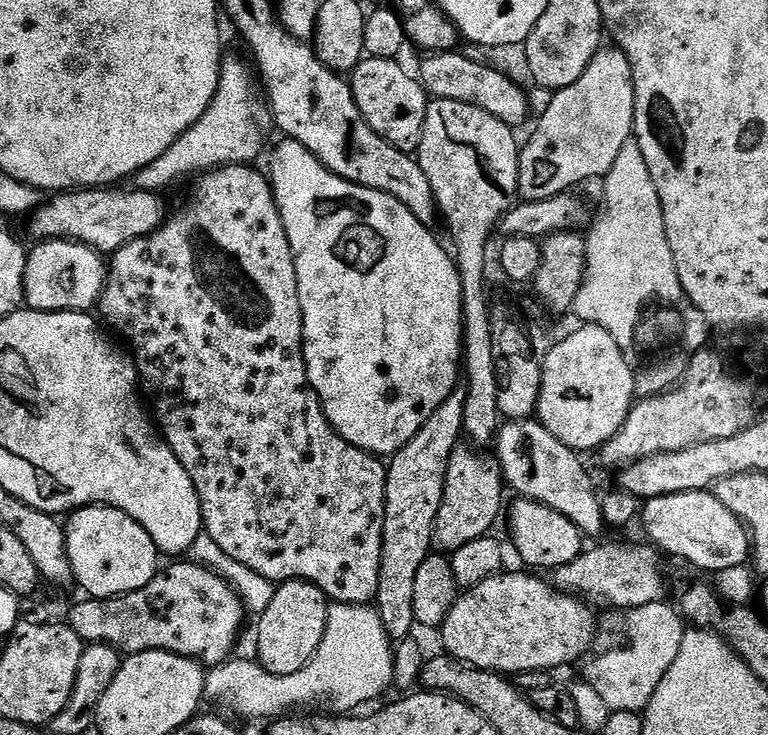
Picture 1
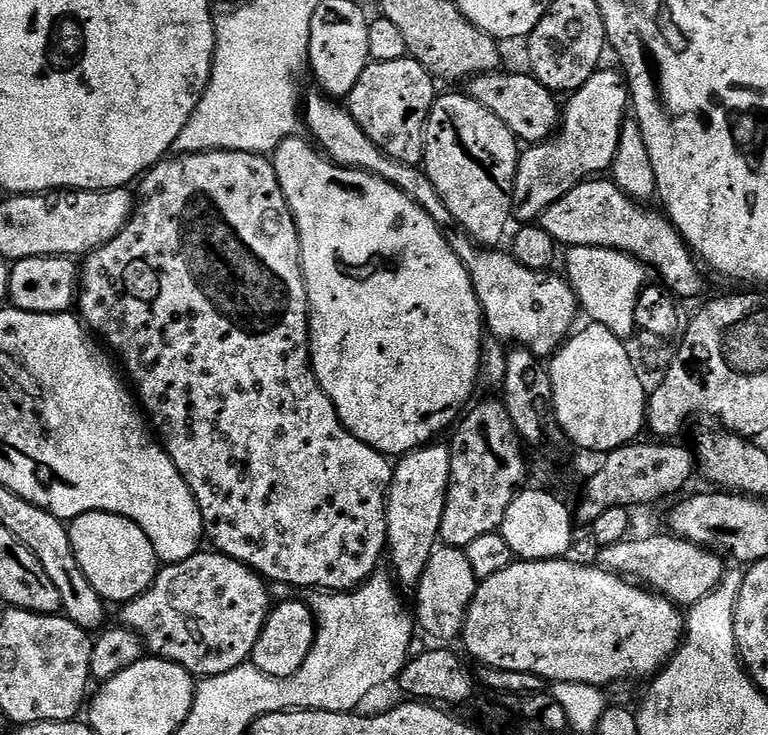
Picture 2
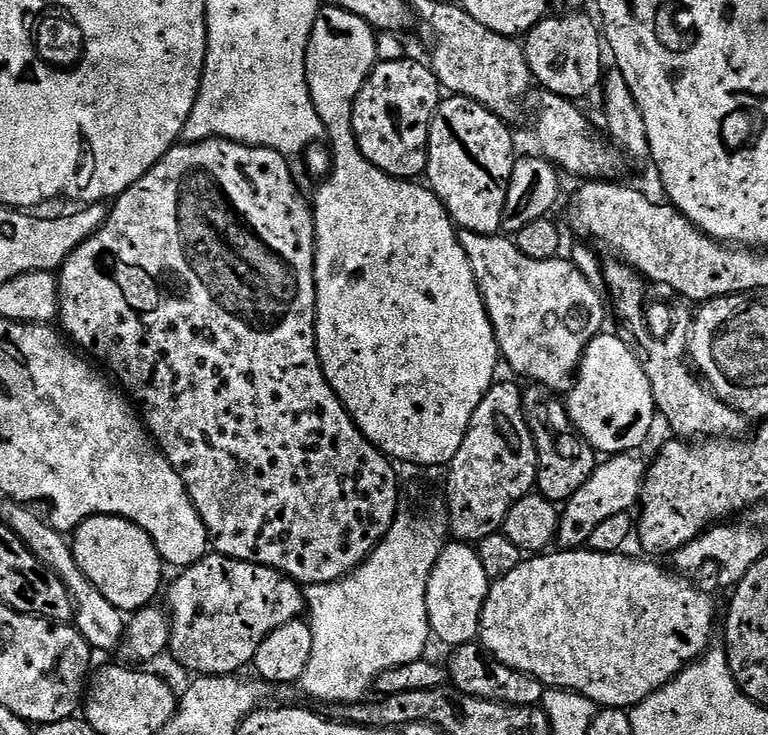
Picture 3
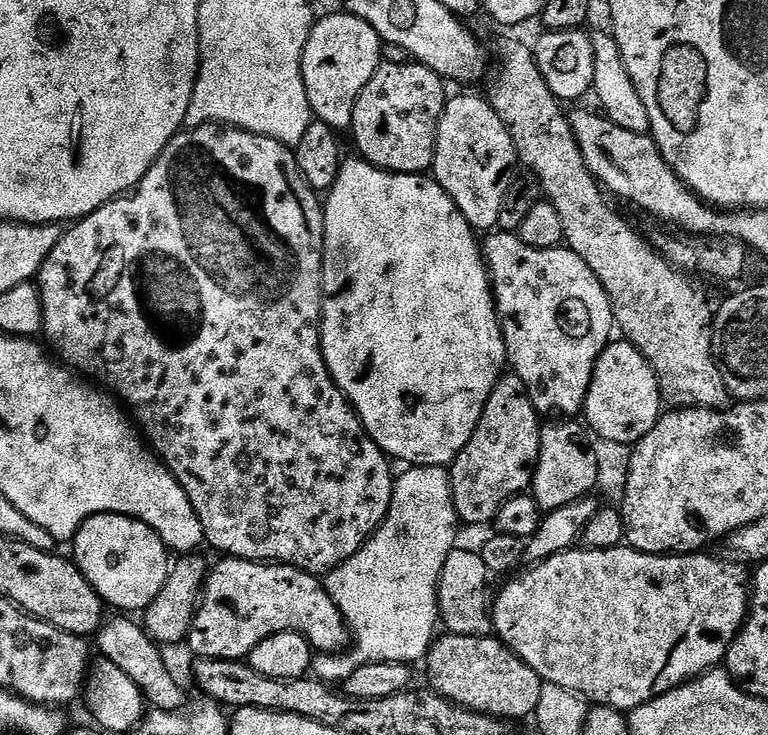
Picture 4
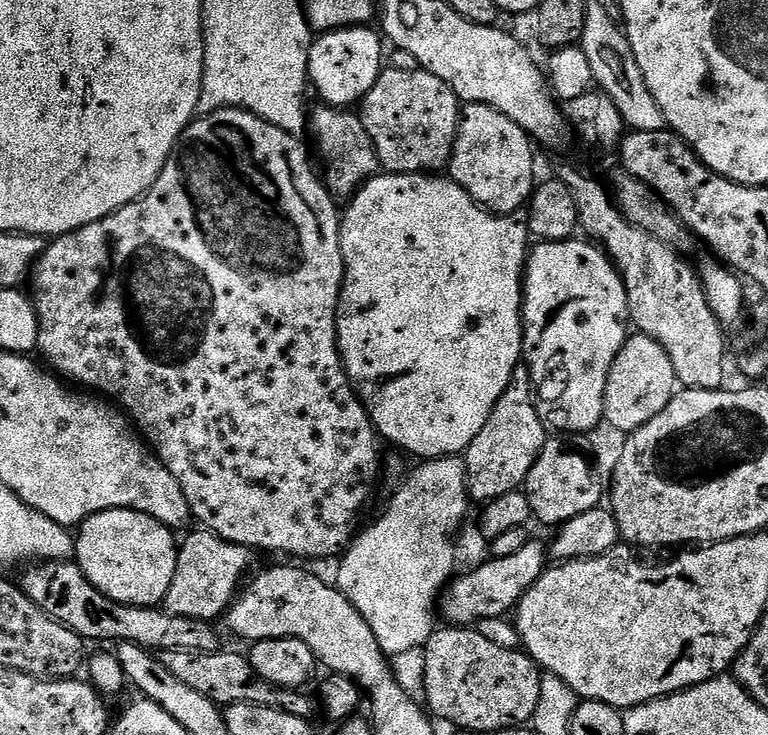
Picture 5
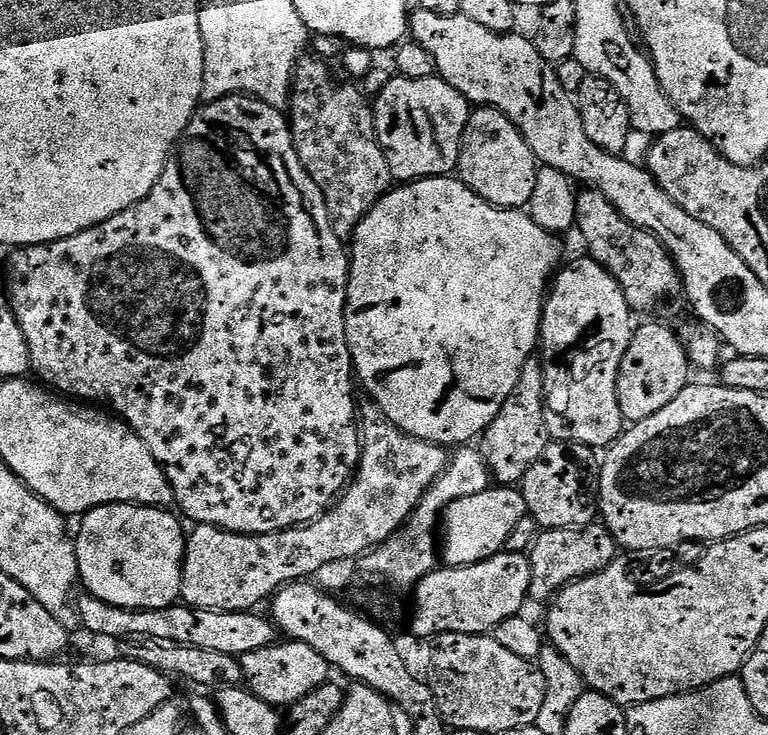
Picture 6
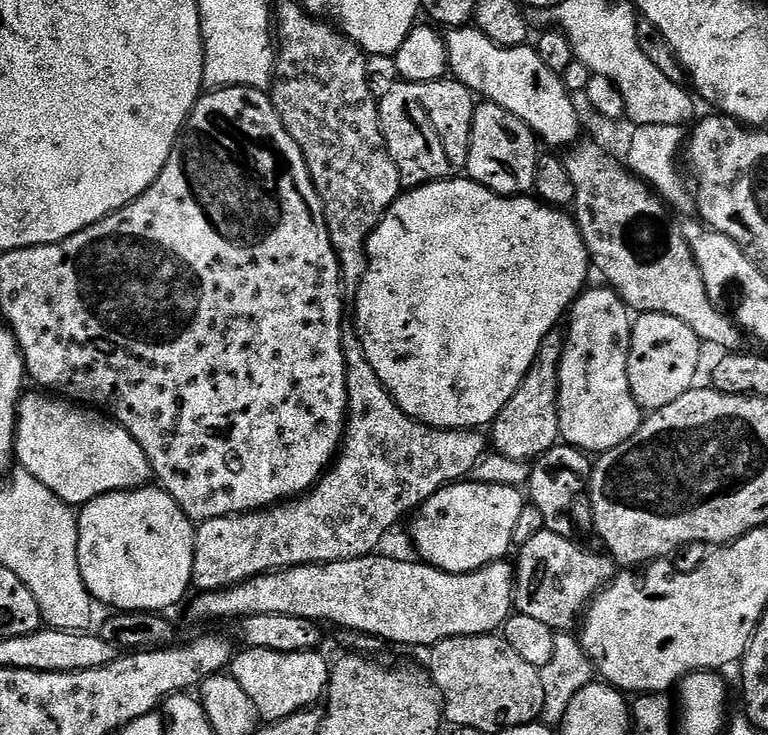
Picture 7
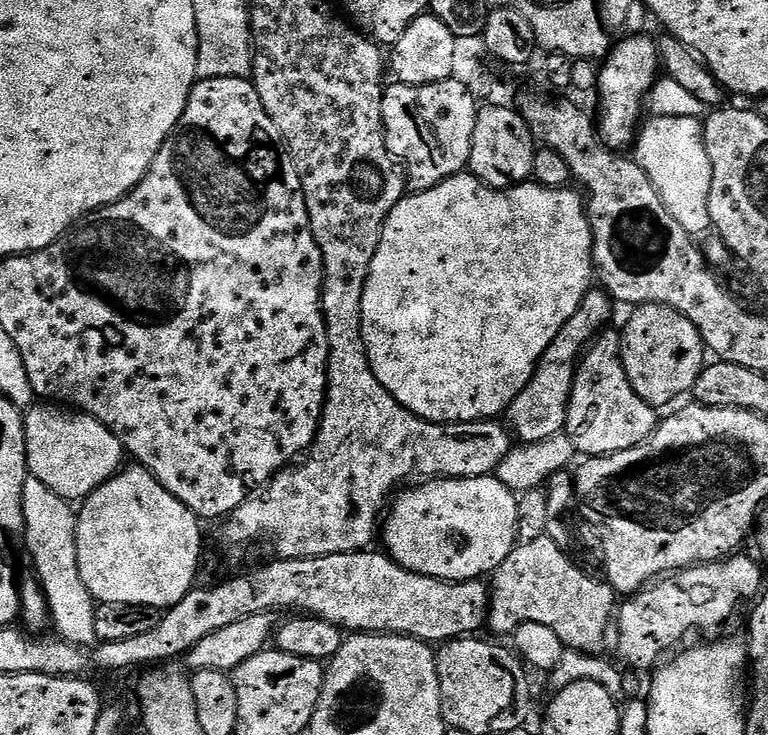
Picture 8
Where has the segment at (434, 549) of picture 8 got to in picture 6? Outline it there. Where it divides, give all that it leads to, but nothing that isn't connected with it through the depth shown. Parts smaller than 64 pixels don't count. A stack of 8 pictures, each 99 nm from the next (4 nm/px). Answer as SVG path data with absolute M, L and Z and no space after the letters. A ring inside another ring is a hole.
M489 486L478 494L458 498L442 517L442 560L457 568L477 564L505 551L506 538L514 534L514 526L529 515L521 489L516 486Z

